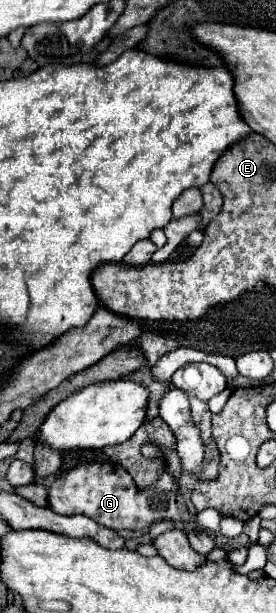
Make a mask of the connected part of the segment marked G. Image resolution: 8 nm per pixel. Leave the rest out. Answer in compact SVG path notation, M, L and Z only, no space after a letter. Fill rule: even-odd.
M114 464L76 466L52 482L48 492L48 506L56 514L64 514L64 516L72 516L72 514L90 516L98 524L112 530L142 530L160 520L174 520L174 522L180 520L180 522L194 522L198 528L206 532L220 532L220 520L222 520L222 514L212 508L202 510L198 514L190 514L168 468L158 478L156 484L138 490L132 476L120 466Z

